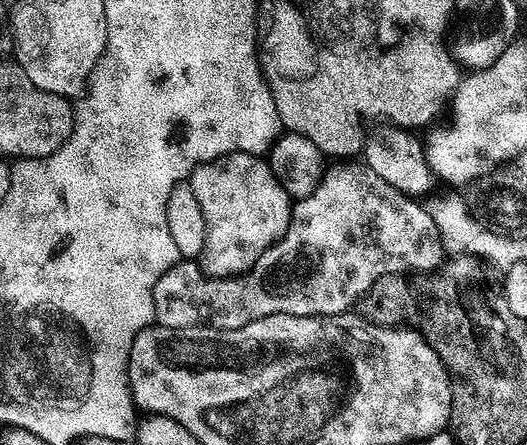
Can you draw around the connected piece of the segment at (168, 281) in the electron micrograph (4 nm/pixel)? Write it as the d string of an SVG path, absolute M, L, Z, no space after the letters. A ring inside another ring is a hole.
M350 161L345 165L334 165L334 167L325 172L321 183L316 190L308 197L297 200L293 204L290 214L290 226L285 228L284 234L273 247L269 247L261 258L258 259L256 266L249 273L241 277L231 277L229 279L216 279L209 277L202 270L201 266L194 261L179 261L175 267L168 269L168 273L164 273L164 277L160 277L160 281L156 281L156 289L154 290L154 318L157 326L160 327L196 327L206 325L215 327L217 331L227 331L228 329L240 329L241 327L249 327L251 323L260 321L264 317L326 317L322 315L338 315L334 317L342 317L347 314L346 311L355 306L358 300L365 295L367 289L374 284L380 277L385 275L402 275L406 271L423 271L429 273L437 271L444 262L444 250L441 243L441 235L437 231L437 227L432 217L426 211L425 206L417 198L409 195L403 195L392 185L388 185L388 181L384 181L384 177L376 177L376 173L372 173L370 168L362 161Z

